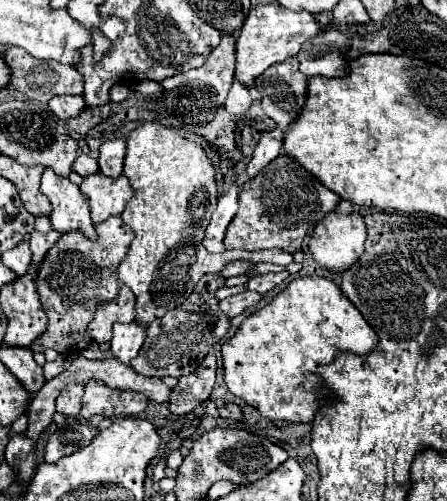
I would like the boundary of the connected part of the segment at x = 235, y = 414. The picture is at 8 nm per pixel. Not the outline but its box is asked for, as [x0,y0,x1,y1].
[218,404,242,422]

